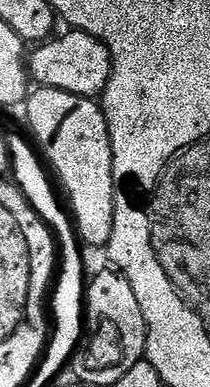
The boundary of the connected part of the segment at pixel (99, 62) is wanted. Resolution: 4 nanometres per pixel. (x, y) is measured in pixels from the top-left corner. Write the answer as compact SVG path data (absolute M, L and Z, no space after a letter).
M67 29L65 33L41 43L35 49L38 51L29 55L28 73L39 87L47 86L72 92L81 98L97 99L106 90L112 72L108 48L96 40L96 36L88 36L88 32Z

